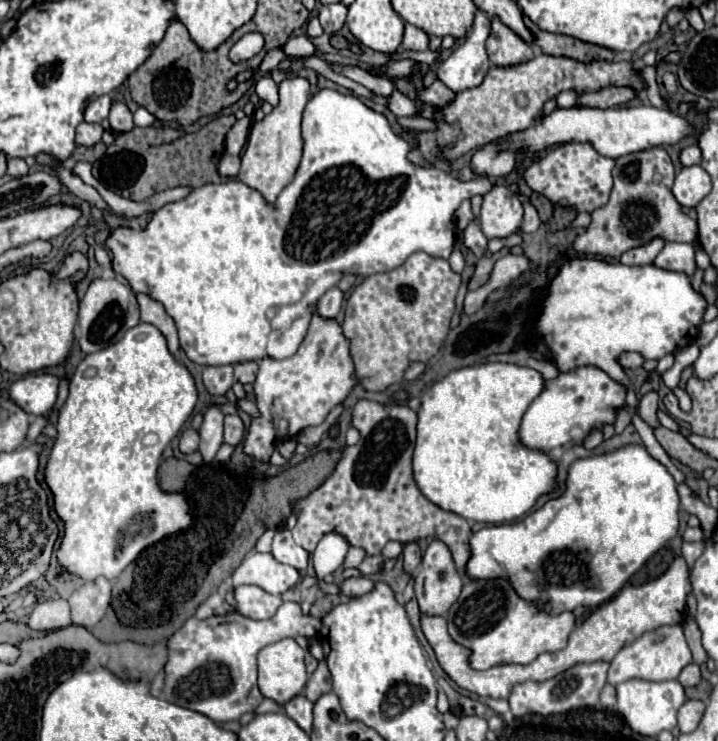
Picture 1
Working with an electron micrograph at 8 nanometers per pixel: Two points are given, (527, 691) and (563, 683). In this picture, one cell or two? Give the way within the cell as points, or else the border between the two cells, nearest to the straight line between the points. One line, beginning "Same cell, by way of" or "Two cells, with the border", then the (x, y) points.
Same cell, by way of (534, 698), (545, 688)

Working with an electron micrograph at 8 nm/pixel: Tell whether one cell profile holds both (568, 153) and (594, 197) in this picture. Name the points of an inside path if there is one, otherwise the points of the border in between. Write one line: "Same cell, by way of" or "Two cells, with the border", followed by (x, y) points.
Same cell, by way of (573, 183), (573, 199)

